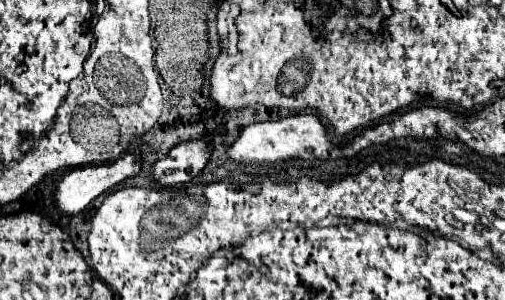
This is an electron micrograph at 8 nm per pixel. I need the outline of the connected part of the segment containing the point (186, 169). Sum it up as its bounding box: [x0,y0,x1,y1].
[150,141,210,187]

